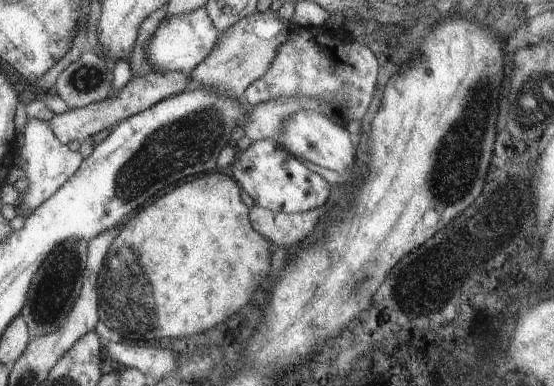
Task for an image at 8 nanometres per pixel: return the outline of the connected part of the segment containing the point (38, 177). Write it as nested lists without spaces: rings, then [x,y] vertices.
[[[30,118],[26,121],[21,146],[16,155],[16,163],[20,165],[20,169],[26,175],[25,178],[28,179],[28,188],[23,191],[18,201],[24,217],[32,214],[46,199],[52,197],[52,194],[56,193],[68,178],[78,171],[84,159],[80,151],[71,151],[56,137],[48,122],[38,118]]]

